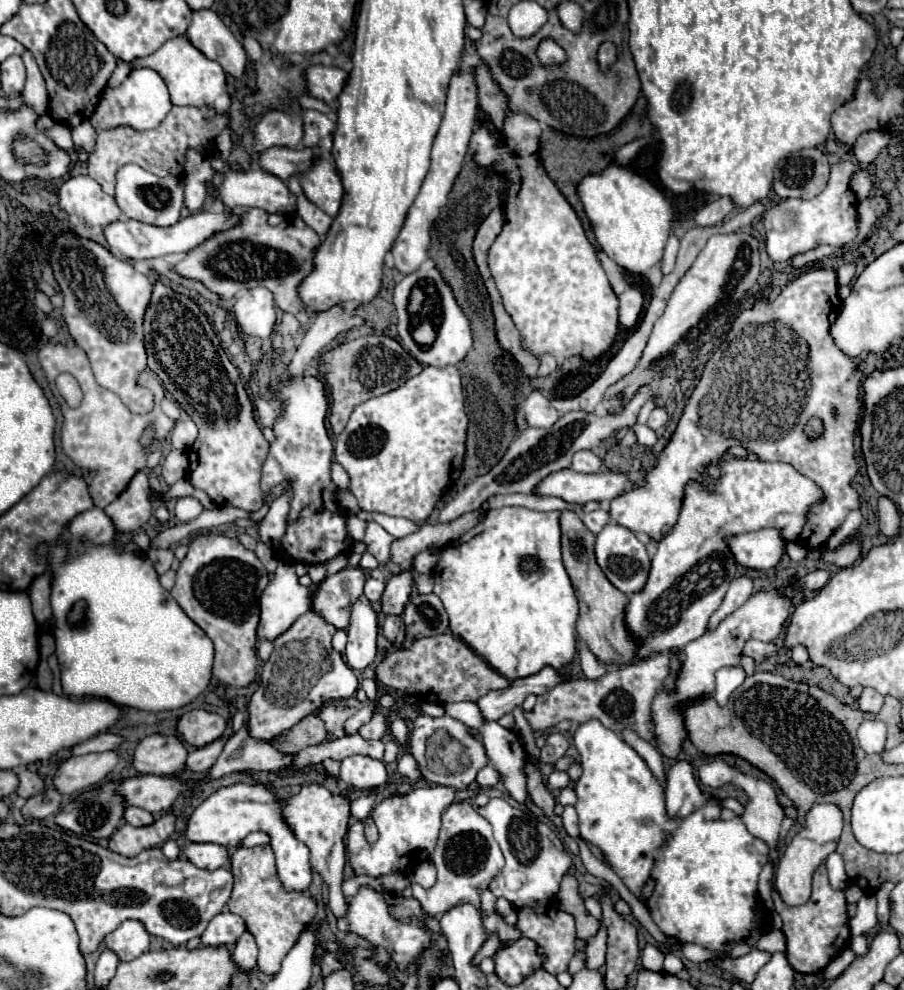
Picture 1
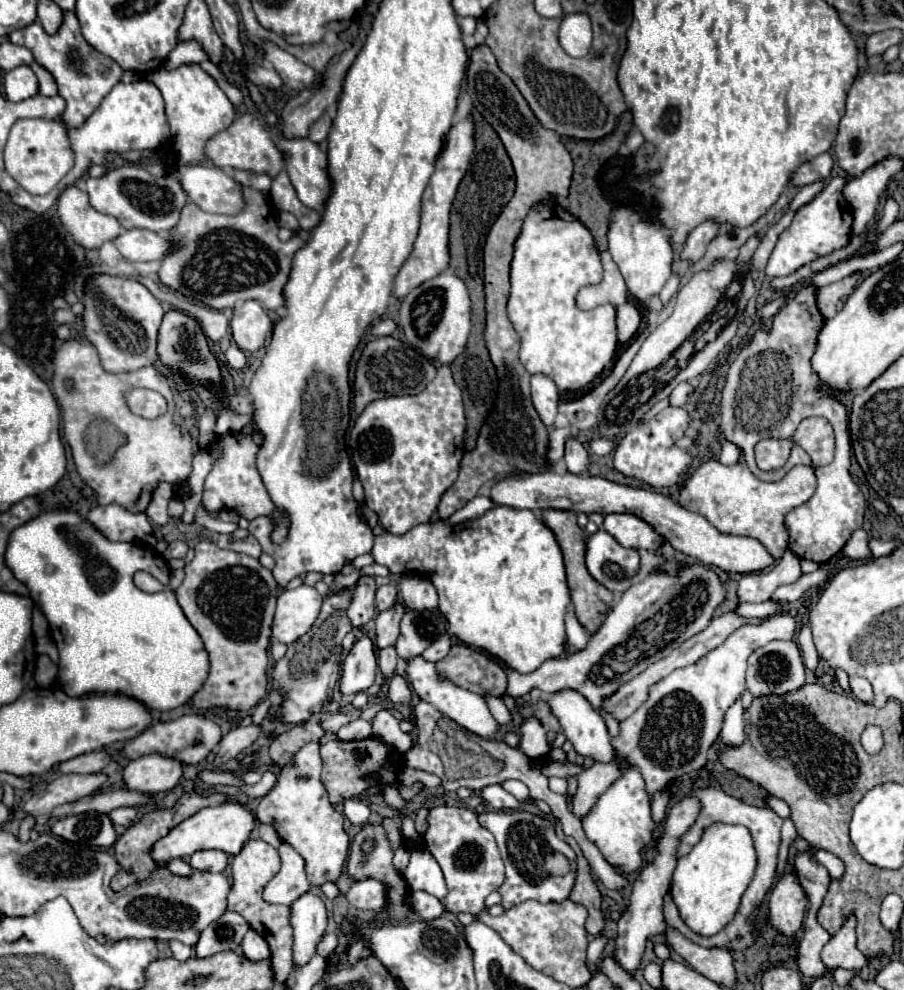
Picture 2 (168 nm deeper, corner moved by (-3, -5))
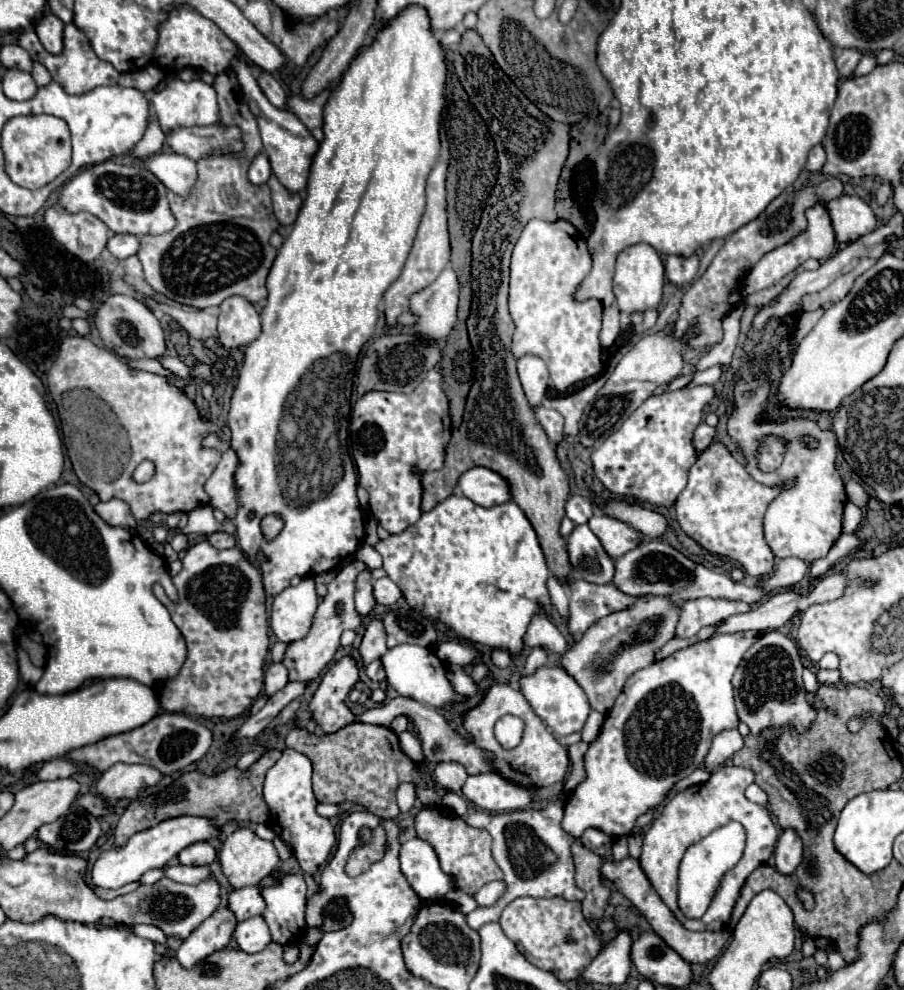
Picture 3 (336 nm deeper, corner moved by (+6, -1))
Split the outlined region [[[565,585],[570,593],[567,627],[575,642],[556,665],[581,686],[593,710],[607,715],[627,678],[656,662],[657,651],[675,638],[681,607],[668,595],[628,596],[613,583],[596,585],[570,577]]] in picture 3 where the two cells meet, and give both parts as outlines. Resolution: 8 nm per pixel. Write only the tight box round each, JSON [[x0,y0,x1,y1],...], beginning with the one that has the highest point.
[[565,577,634,641],[556,594,681,715]]

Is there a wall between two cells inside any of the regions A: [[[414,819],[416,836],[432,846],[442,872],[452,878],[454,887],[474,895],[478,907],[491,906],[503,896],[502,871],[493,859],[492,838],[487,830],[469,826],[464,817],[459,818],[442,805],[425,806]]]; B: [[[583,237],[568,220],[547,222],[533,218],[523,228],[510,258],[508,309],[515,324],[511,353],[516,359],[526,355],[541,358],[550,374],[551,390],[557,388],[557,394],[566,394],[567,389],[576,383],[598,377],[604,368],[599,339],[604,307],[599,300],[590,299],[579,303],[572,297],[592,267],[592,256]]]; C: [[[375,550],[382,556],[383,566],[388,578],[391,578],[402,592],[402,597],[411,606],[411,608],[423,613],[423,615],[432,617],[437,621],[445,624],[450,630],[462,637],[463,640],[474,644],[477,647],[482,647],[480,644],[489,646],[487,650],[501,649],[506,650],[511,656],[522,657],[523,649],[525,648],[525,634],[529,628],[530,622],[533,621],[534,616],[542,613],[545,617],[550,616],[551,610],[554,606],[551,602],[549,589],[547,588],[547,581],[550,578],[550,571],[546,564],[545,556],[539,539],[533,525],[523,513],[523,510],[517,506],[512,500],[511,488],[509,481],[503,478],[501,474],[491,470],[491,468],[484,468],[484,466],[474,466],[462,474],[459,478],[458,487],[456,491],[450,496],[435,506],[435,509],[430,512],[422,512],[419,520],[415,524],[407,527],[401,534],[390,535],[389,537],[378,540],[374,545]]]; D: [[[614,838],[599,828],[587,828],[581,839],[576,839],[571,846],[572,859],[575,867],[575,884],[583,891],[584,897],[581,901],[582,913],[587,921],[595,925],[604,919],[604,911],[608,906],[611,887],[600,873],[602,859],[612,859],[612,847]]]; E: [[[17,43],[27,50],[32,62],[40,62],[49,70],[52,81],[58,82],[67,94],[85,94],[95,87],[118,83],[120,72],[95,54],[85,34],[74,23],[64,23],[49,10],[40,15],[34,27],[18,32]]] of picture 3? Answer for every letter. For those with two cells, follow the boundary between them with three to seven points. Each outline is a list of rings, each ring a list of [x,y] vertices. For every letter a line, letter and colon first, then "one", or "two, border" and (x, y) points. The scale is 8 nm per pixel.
A: two, border (501, 881), (489, 880), (473, 894)
B: one
C: two, border (454, 492), (464, 495), (485, 507), (511, 499)
D: two, border (581, 839), (587, 847), (602, 858)
E: two, border (64, 23), (62, 49), (58, 53), (51, 53), (40, 43), (34, 33), (34, 27)

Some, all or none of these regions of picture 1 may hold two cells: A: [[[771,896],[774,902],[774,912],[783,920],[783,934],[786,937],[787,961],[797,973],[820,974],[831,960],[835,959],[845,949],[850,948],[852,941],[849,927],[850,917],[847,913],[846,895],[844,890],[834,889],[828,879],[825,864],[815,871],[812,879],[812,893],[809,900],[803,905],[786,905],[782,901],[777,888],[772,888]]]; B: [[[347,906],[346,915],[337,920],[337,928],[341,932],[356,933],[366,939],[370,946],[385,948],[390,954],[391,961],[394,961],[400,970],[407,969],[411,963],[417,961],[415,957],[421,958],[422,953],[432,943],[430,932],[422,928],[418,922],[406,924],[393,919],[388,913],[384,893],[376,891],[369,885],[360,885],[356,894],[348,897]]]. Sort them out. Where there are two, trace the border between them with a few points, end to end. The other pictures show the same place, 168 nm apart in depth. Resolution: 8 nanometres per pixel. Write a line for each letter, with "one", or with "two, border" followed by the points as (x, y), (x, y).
A: one
B: one

